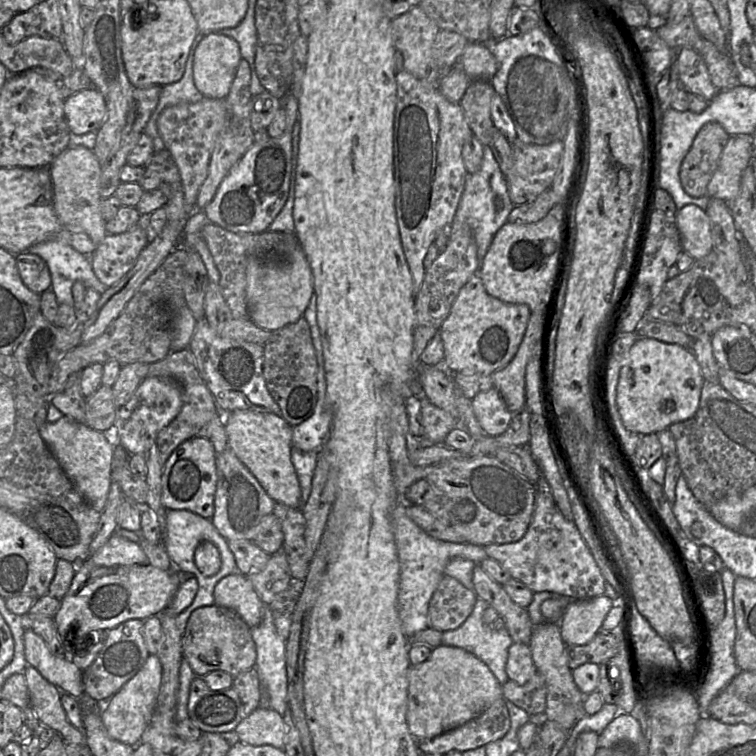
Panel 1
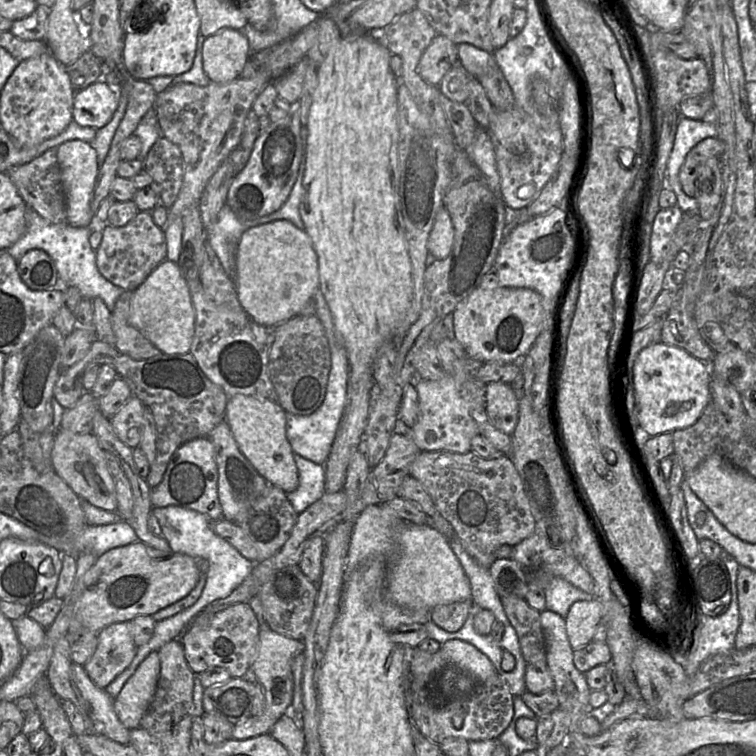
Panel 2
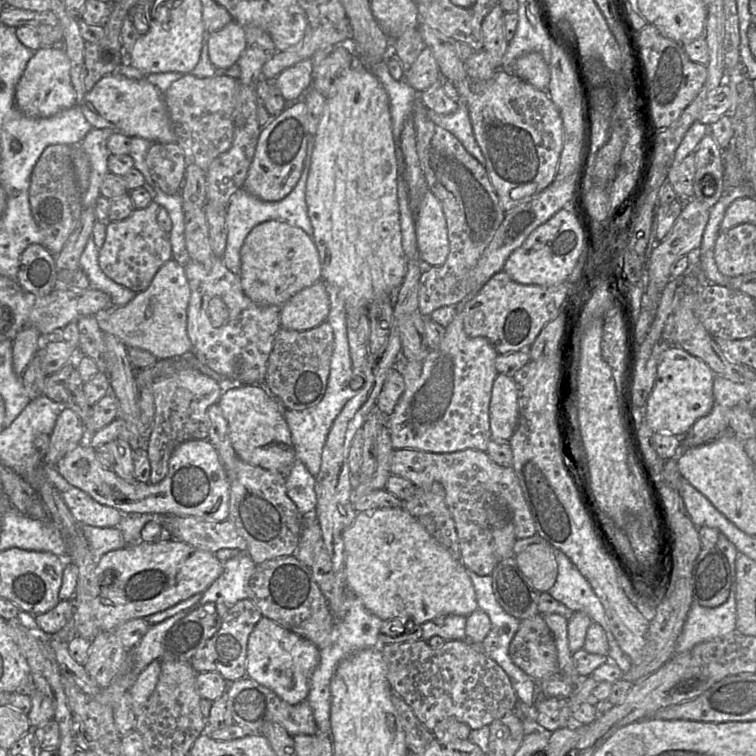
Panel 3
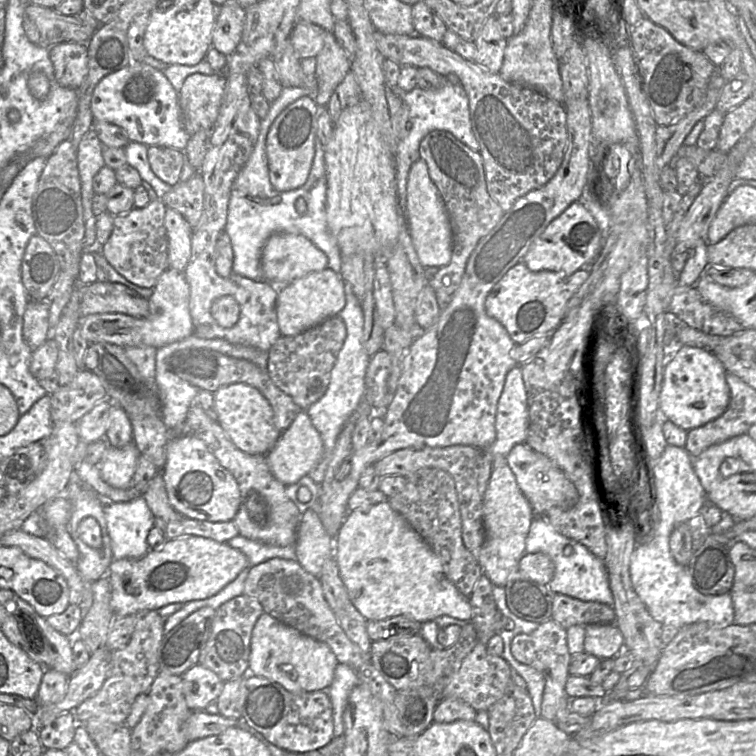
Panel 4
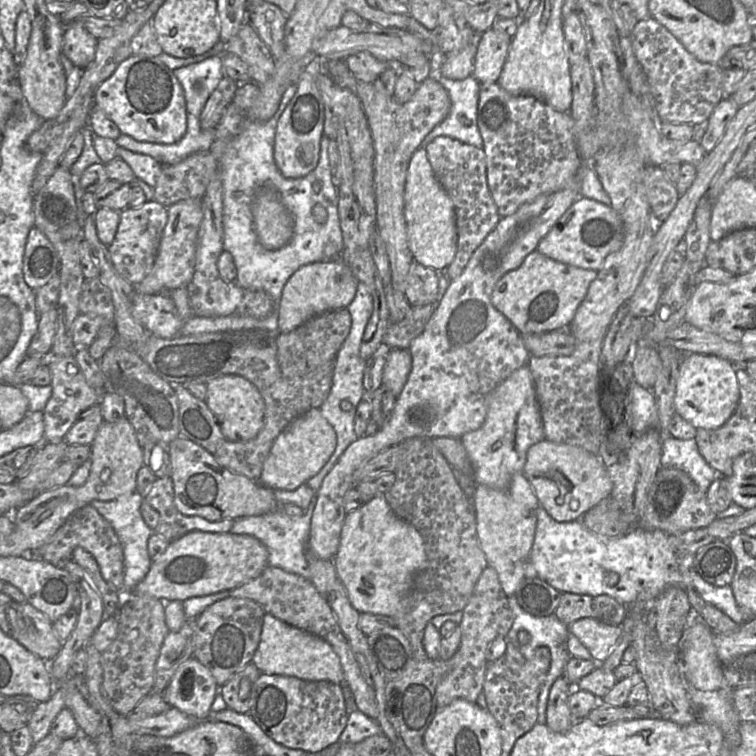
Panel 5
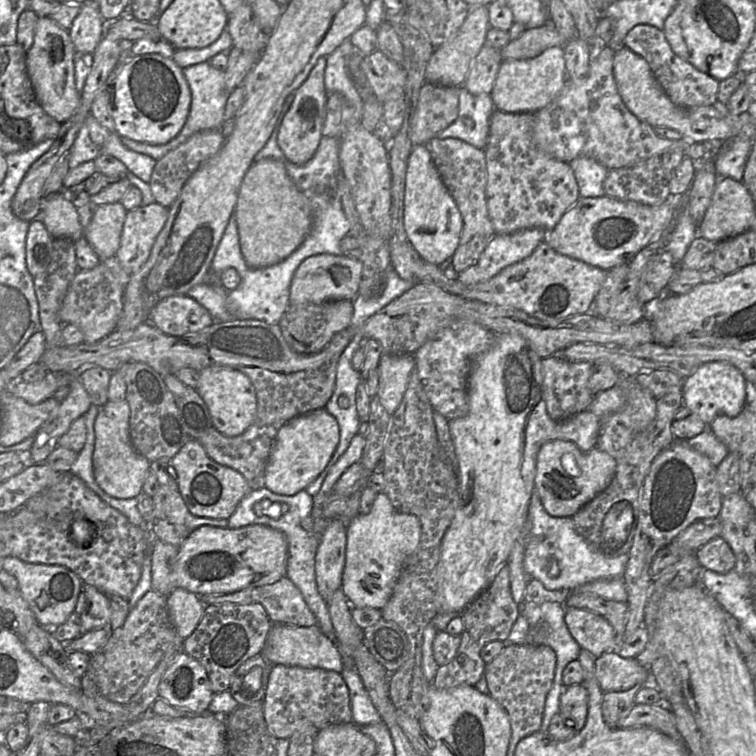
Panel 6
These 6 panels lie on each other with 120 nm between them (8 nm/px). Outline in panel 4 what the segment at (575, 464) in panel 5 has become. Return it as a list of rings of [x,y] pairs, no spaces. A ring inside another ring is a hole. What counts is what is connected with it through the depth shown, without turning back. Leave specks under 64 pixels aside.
[[[525,442],[516,444],[505,459],[515,475],[519,488],[530,502],[536,515],[545,515],[552,508],[568,510],[579,501],[576,487],[563,471],[551,459],[534,451]]]

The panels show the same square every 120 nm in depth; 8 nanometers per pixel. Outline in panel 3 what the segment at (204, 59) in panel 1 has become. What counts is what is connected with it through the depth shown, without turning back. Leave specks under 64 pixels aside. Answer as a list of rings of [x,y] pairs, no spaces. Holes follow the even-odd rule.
[[[234,20],[209,35],[208,54],[218,72],[236,64],[245,48],[245,28]]]

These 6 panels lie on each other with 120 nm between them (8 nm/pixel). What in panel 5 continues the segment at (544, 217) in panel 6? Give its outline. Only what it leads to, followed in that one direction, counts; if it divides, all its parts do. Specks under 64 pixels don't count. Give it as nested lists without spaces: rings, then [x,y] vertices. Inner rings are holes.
[[[480,83],[477,124],[486,156],[487,184],[500,217],[512,215],[521,205],[542,194],[565,188],[581,167],[573,135],[574,121],[569,113],[556,111],[533,96],[514,96],[498,83]]]

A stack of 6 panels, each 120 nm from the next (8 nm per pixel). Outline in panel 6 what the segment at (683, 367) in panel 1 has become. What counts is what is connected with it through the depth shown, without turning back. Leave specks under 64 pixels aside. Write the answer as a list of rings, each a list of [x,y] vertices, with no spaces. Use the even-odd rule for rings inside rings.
[[[724,361],[707,362],[684,378],[682,402],[685,407],[709,425],[719,415],[735,417],[742,411],[746,399],[745,384],[745,377],[732,364]]]

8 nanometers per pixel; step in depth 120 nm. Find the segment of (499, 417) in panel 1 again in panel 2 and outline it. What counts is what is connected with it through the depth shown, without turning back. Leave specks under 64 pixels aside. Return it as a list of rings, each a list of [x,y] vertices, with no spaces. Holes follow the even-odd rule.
[[[508,383],[486,384],[485,411],[494,428],[511,436],[518,420],[518,394]]]

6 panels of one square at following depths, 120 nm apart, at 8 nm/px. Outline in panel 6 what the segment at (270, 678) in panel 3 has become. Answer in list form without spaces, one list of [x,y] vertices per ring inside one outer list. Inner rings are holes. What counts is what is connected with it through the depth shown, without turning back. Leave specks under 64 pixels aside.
[[[272,623],[261,654],[273,665],[322,668],[341,674],[343,671],[343,661],[337,645],[320,630],[318,625],[306,627],[287,623]]]

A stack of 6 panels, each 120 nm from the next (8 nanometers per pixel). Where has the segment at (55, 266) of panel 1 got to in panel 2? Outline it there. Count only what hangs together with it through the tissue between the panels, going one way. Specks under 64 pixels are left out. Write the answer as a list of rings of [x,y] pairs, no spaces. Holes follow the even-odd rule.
[[[27,207],[25,213],[26,230],[23,236],[10,246],[7,252],[19,262],[21,257],[31,249],[41,249],[49,254],[55,262],[58,280],[54,289],[60,289],[63,292],[70,286],[79,289],[83,297],[94,299],[101,298],[108,309],[112,311],[116,301],[123,293],[123,289],[107,280],[99,271],[96,264],[96,251],[92,249],[89,243],[89,237],[92,227],[74,227],[65,223],[52,223],[42,218],[31,207]]]

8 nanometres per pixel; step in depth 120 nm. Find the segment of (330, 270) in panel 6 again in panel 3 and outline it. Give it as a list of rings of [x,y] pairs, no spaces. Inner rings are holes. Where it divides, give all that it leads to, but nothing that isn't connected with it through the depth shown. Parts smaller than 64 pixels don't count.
[[[321,279],[299,291],[280,307],[280,326],[295,331],[309,330],[326,321],[329,310],[327,285]]]

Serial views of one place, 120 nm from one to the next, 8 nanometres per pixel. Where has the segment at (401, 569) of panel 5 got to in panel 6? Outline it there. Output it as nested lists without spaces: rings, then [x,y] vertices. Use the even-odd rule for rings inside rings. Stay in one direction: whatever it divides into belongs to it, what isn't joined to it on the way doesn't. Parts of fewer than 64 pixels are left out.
[[[383,492],[377,493],[368,514],[359,513],[348,522],[341,589],[351,606],[376,609],[385,606],[406,559],[419,544],[420,535],[419,519],[396,510]]]

